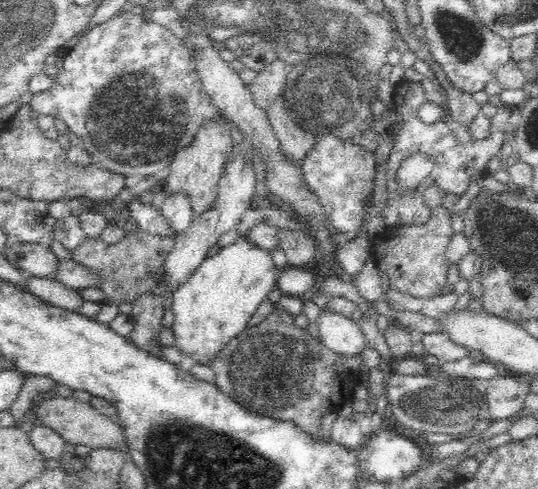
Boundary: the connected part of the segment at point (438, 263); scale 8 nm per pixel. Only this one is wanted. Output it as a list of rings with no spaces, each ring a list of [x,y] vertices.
[[[433,217],[433,223],[386,228],[379,233],[371,245],[371,255],[375,256],[381,277],[388,278],[391,288],[412,295],[414,298],[435,298],[445,286],[450,268],[446,249],[451,241],[449,227],[445,221]]]

